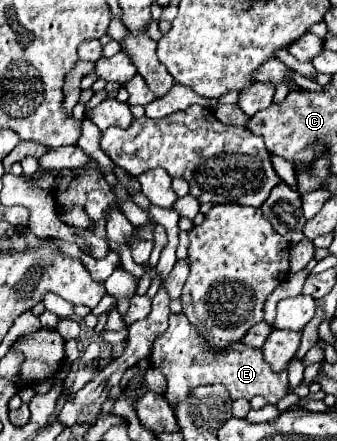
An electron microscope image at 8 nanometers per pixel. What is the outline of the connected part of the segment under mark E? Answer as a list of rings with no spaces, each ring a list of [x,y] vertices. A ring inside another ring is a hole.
[[[182,313],[170,315],[168,329],[154,341],[152,363],[162,371],[168,381],[166,401],[170,405],[178,403],[180,399],[186,399],[188,391],[196,385],[224,383],[232,399],[252,399],[254,395],[262,395],[272,405],[286,395],[288,387],[288,373],[282,371],[280,375],[276,375],[264,361],[260,349],[236,343],[232,351],[224,351],[224,355],[214,355],[212,351],[208,351],[208,347],[204,347],[204,337],[198,335],[198,331],[188,323],[186,315]]]

